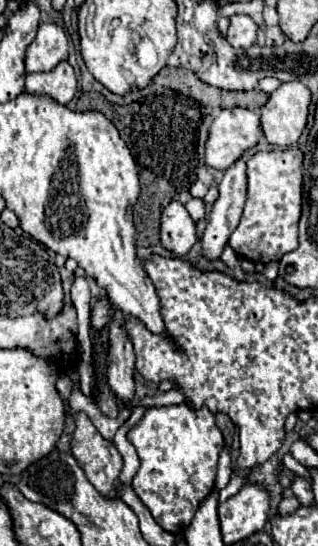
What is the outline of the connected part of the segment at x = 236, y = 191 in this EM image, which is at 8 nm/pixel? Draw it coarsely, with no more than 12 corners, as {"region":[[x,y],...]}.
{"region":[[234,162],[202,236],[202,256],[220,260],[244,202],[246,162]]}

